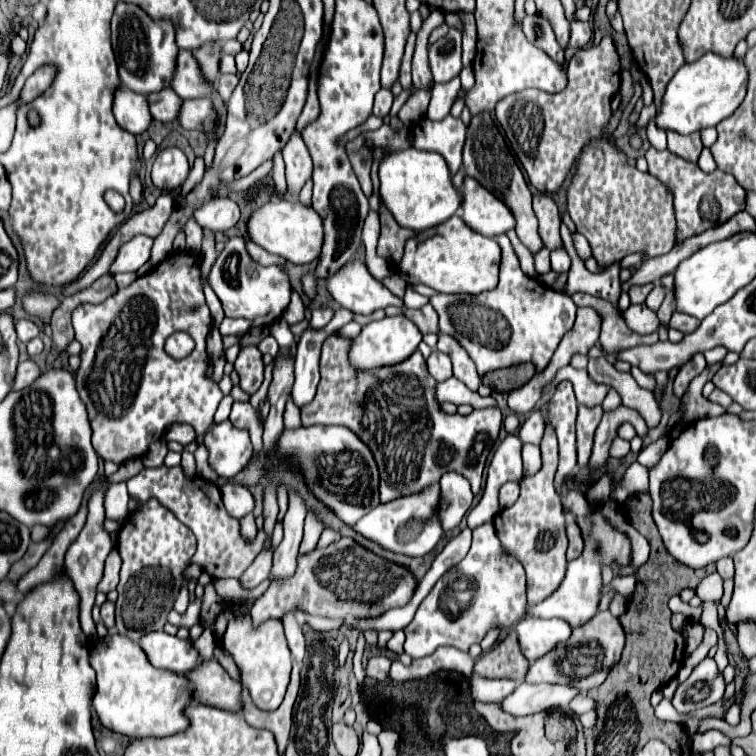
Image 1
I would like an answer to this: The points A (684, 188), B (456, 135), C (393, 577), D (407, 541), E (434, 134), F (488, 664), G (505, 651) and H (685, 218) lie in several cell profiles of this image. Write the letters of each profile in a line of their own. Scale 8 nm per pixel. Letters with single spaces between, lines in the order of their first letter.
A H
B E
C
D
F G

